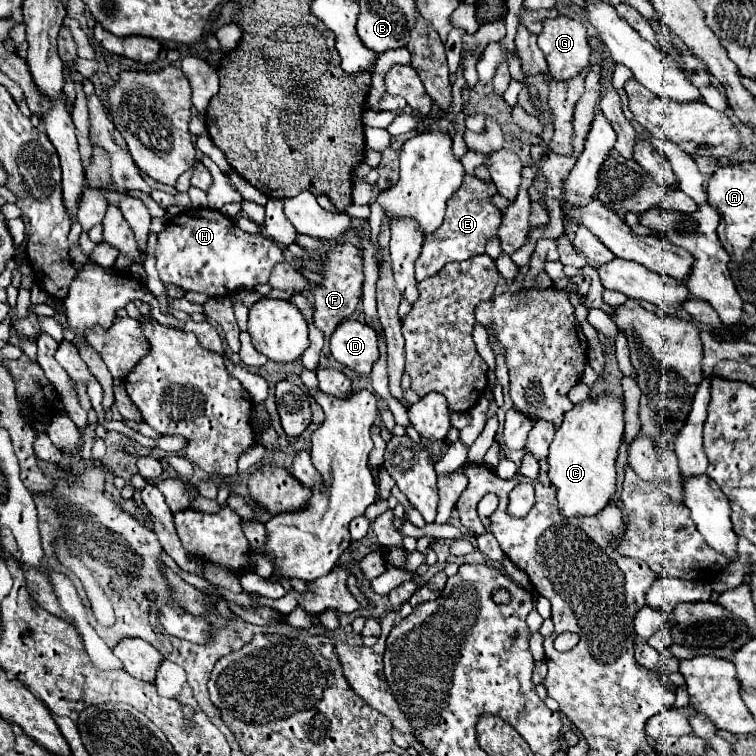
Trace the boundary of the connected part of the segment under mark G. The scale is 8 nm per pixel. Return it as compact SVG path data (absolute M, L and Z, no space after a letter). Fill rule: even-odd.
M566 15L544 19L544 29L538 35L538 47L542 49L548 71L554 79L570 79L590 65L590 47L586 39L586 27Z

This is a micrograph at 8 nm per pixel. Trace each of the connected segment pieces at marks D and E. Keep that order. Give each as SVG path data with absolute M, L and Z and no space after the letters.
M344 321L332 335L330 339L330 351L334 355L334 359L338 363L342 363L344 367L360 373L360 375L370 375L372 365L378 361L380 353L378 353L378 339L374 329L370 329L366 323L360 321Z
M464 175L456 197L448 199L446 217L436 233L424 235L422 253L416 259L416 281L424 281L436 275L450 261L466 261L468 257L482 255L486 243L492 237L498 237L498 227L502 225L502 211L490 201L496 195L496 187L492 183L484 183L474 175Z

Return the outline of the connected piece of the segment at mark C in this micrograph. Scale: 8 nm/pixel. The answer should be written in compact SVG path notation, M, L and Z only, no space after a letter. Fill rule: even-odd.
M598 395L594 399L576 403L574 409L564 415L564 421L556 431L548 453L548 463L550 463L548 475L552 479L552 485L556 485L556 497L558 497L560 513L564 517L594 515L600 509L604 509L604 505L610 501L610 497L616 491L616 457L622 445L622 435L624 435L624 397Z

